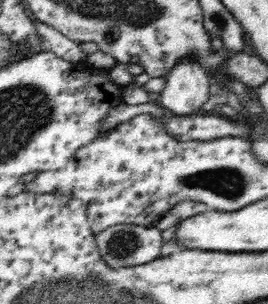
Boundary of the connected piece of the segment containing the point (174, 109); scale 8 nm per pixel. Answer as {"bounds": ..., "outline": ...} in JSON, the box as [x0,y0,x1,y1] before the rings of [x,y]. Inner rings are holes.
{"bounds":[155,61,208,116],"outline":[[[184,61],[168,74],[165,85],[155,100],[166,111],[178,116],[202,114],[200,108],[208,101],[208,76],[197,63]]]}

